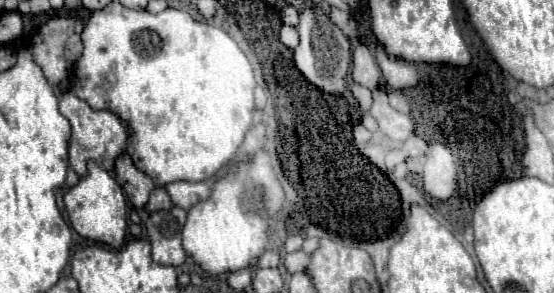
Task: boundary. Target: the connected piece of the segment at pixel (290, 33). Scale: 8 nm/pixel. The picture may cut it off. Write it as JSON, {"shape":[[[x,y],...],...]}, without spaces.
{"shape":[[[282,25],[280,29],[280,41],[290,47],[290,49],[296,49],[298,43],[300,43],[300,37],[298,37],[298,29],[292,27],[292,25]]]}

